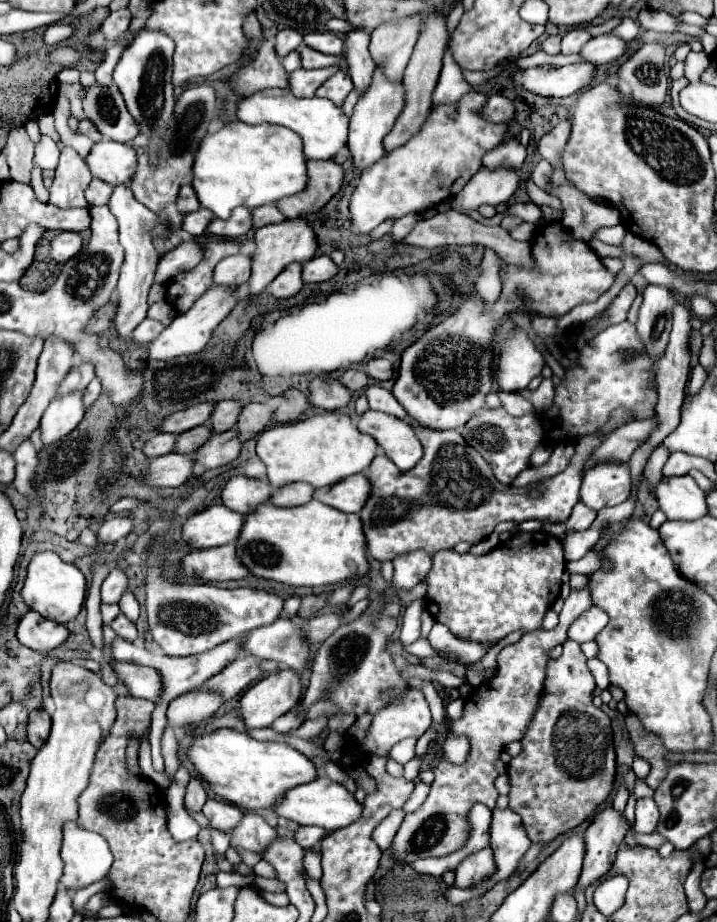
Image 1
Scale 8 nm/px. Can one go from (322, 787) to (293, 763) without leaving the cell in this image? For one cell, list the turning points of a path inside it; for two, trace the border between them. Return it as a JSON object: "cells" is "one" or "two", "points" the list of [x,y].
{"cells":"two","points":[[273,809],[282,802],[286,793],[289,793],[293,788],[302,786],[304,783],[314,782],[314,779],[317,779],[319,774]]}

